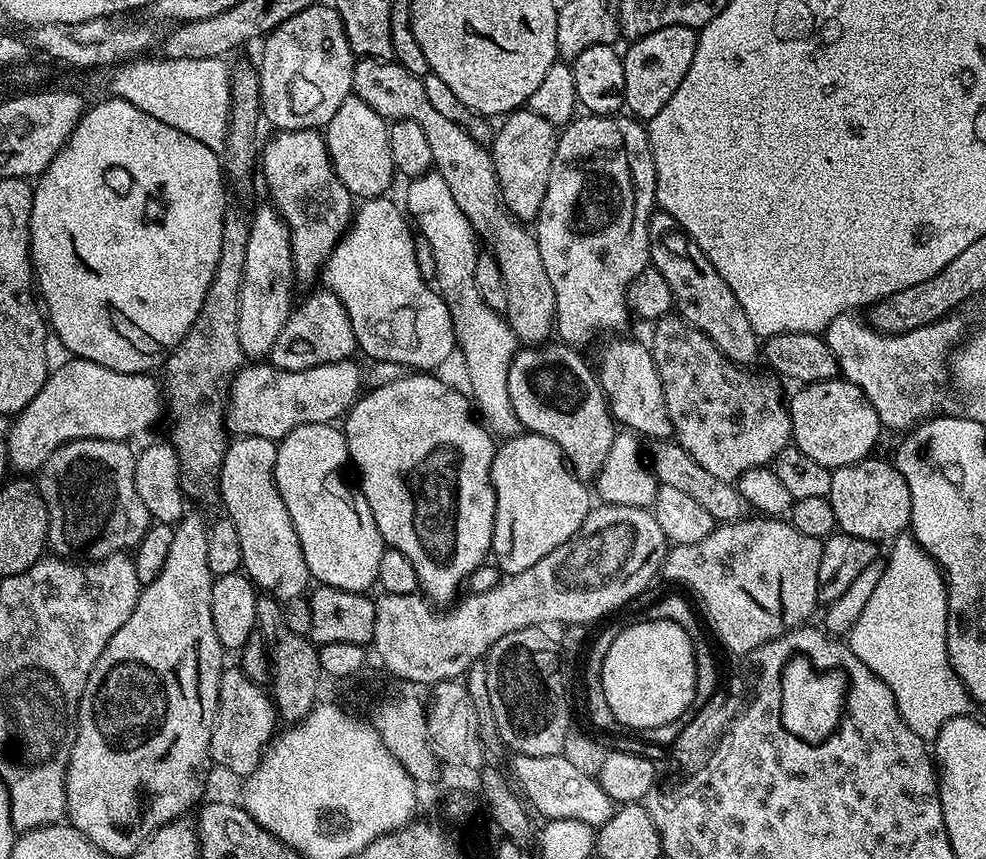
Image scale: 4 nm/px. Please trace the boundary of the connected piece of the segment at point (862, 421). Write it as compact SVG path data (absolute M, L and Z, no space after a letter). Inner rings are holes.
M833 378L806 384L795 390L797 392L793 394L792 400L790 396L786 407L788 417L792 420L794 446L798 450L802 450L802 454L814 458L814 462L826 466L829 470L857 464L860 460L873 455L872 447L875 446L880 432L882 433L882 425L874 406L870 406L866 394L862 394L862 390L858 390L858 386L854 386L849 380L843 378Z

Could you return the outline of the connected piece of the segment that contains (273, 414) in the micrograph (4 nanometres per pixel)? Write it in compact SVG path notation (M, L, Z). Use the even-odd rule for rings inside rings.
M349 358L293 372L274 368L268 362L256 362L241 368L233 376L226 393L225 429L236 438L257 436L279 442L298 426L339 421L360 399L366 384L365 373L362 370L360 373L354 361Z

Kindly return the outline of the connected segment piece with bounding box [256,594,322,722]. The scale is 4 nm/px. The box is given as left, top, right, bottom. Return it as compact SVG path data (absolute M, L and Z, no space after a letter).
M267 594L257 595L256 627L258 635L264 640L264 646L268 650L270 695L279 719L288 720L284 722L300 720L318 700L316 691L320 688L322 673L317 645L313 644L308 636L294 634L294 630L286 626L283 603Z

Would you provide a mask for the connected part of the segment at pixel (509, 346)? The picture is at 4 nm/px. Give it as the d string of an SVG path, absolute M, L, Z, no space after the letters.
M435 170L427 172L425 176L415 177L409 184L412 185L403 203L419 235L424 236L426 242L430 242L430 250L434 250L434 284L452 315L458 352L464 355L464 368L468 371L467 391L474 401L475 411L489 432L500 438L511 438L521 431L508 389L510 362L518 351L518 341L507 319L501 313L490 310L490 306L482 302L478 286L474 286L474 266L478 255L476 232L470 226L466 214L462 214L458 202L454 202L454 197L450 195L450 186L446 186L445 180Z

